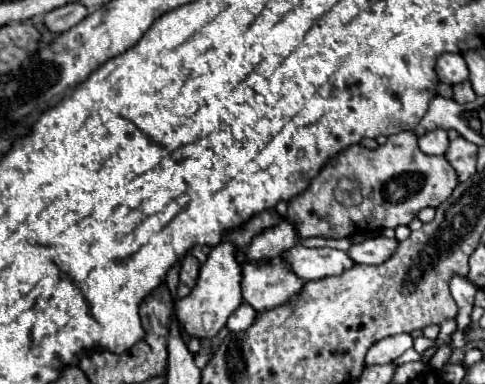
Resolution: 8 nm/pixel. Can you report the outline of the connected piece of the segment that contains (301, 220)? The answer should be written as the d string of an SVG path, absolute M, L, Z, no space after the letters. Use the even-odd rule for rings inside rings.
M398 131L398 133L390 135L386 139L386 143L376 149L366 149L362 145L350 145L348 149L344 149L336 157L332 157L326 163L326 167L312 179L310 187L288 203L288 219L298 225L298 235L302 239L304 237L332 237L332 239L346 237L352 233L352 223L364 231L366 231L366 223L372 229L408 225L420 213L420 209L438 207L442 201L446 201L458 183L460 183L458 173L454 173L454 167L446 161L444 155L442 157L426 157L426 153L422 153L418 149L416 135L412 131ZM344 179L356 183L358 195L362 197L360 203L352 201L350 205L344 205L344 203L336 201L336 197L334 197L336 185Z

